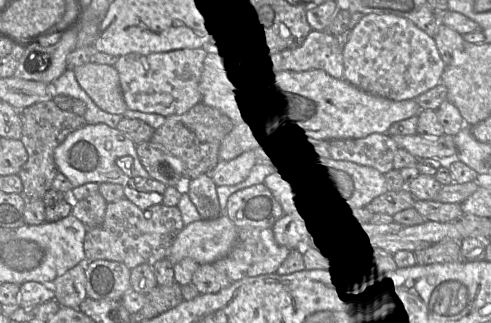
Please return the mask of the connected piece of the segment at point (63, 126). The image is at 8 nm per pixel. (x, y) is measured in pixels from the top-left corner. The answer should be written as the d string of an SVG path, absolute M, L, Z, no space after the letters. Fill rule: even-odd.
M52 99L35 103L18 111L22 124L20 140L28 154L27 162L18 173L23 184L22 194L26 199L42 199L44 194L52 188L52 182L59 172L54 160L55 149L70 133L84 127L87 123L83 116L60 109Z

